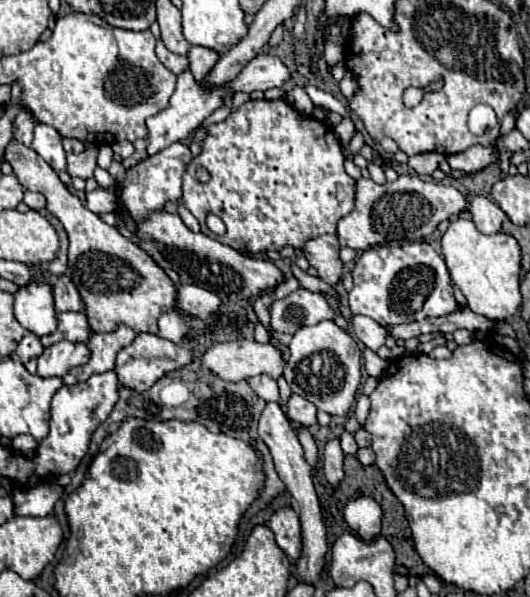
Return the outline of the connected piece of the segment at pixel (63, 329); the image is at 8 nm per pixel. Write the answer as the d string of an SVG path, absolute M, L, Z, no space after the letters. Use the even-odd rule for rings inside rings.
M62 312L62 314L56 314L56 320L58 320L56 332L42 336L40 338L42 346L52 346L60 340L86 342L90 338L90 328L84 312Z

